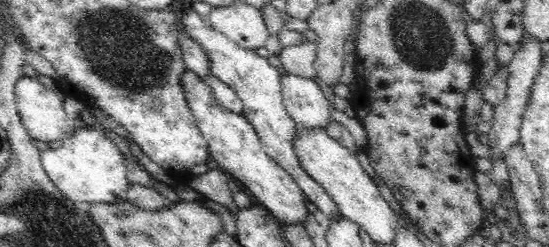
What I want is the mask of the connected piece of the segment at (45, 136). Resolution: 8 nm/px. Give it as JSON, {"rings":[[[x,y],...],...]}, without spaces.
{"rings":[[[24,76],[17,81],[16,105],[23,125],[33,140],[46,144],[64,139],[68,120],[62,101],[36,78]]]}

